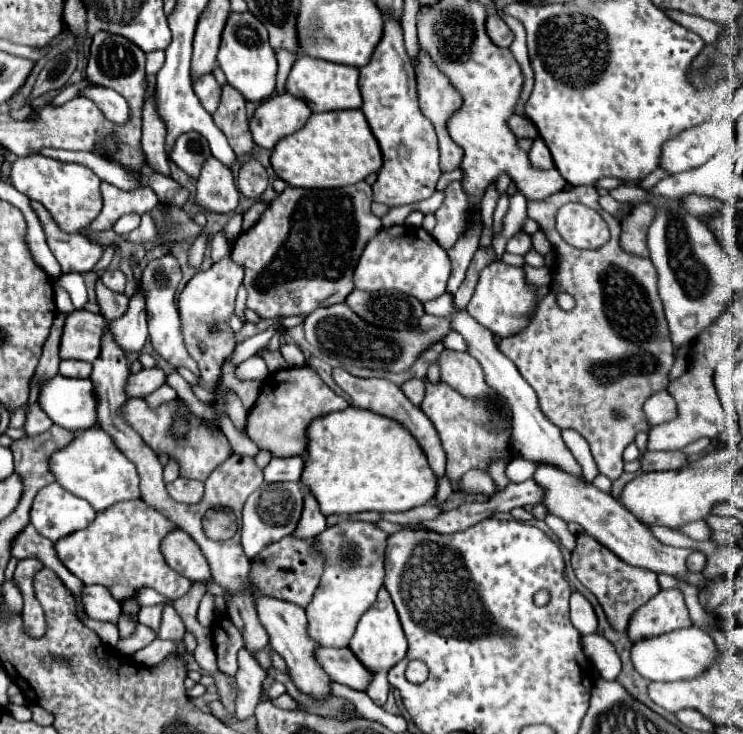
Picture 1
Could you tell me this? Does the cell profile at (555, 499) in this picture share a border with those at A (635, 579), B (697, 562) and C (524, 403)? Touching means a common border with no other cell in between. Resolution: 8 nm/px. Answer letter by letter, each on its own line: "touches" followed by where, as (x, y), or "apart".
A: touches (618, 556)
B: touches (686, 565)
C: touches (561, 471)

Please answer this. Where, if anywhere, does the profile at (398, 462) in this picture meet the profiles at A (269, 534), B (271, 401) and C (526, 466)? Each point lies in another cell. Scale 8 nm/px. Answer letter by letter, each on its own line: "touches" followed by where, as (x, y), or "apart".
A: touches (301, 487)
B: touches (316, 417)
C: apart

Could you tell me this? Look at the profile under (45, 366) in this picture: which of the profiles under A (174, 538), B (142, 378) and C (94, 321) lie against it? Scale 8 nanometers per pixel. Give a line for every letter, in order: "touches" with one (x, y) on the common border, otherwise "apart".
A: apart
B: apart
C: touches (60, 337)

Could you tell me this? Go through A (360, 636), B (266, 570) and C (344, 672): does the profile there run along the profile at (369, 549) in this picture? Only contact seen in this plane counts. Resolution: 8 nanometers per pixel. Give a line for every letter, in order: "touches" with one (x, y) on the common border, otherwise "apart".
A: touches (362, 615)
B: touches (321, 570)
C: touches (332, 647)

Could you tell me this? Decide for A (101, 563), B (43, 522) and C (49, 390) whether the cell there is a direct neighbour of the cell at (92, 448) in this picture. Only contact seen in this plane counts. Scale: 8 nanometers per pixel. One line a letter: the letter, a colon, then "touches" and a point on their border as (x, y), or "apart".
A: touches (117, 502)
B: touches (76, 495)
C: touches (83, 430)

